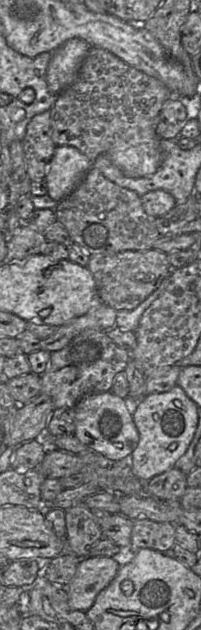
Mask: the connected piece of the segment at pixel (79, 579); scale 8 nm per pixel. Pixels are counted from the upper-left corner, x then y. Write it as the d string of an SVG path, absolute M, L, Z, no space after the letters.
M112 557L80 558L76 573L66 586L69 606L82 612L88 611L97 595L116 577L119 567Z

